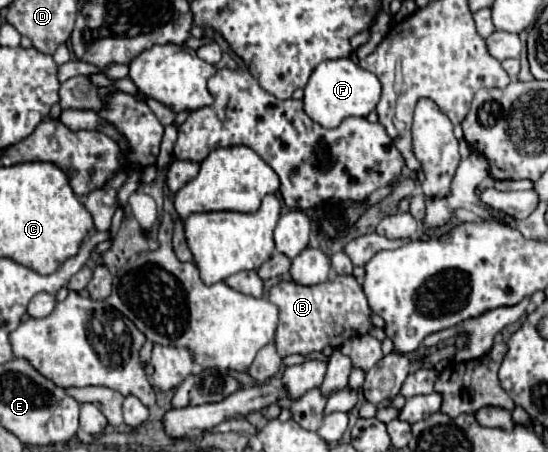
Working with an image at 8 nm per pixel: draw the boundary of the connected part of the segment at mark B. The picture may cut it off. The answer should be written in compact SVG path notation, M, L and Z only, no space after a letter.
M335 275L333 281L325 281L325 283L319 283L319 285L311 285L311 287L305 287L305 285L299 285L291 279L283 279L279 285L271 287L269 289L269 301L277 305L279 309L279 323L277 323L277 333L275 333L275 345L277 345L277 351L281 357L287 357L287 355L307 355L307 353L313 353L313 351L323 351L323 347L341 347L349 337L355 337L355 335L367 335L371 329L373 329L373 323L371 323L371 309L367 307L367 297L363 293L363 287L361 283L357 281L355 275Z

